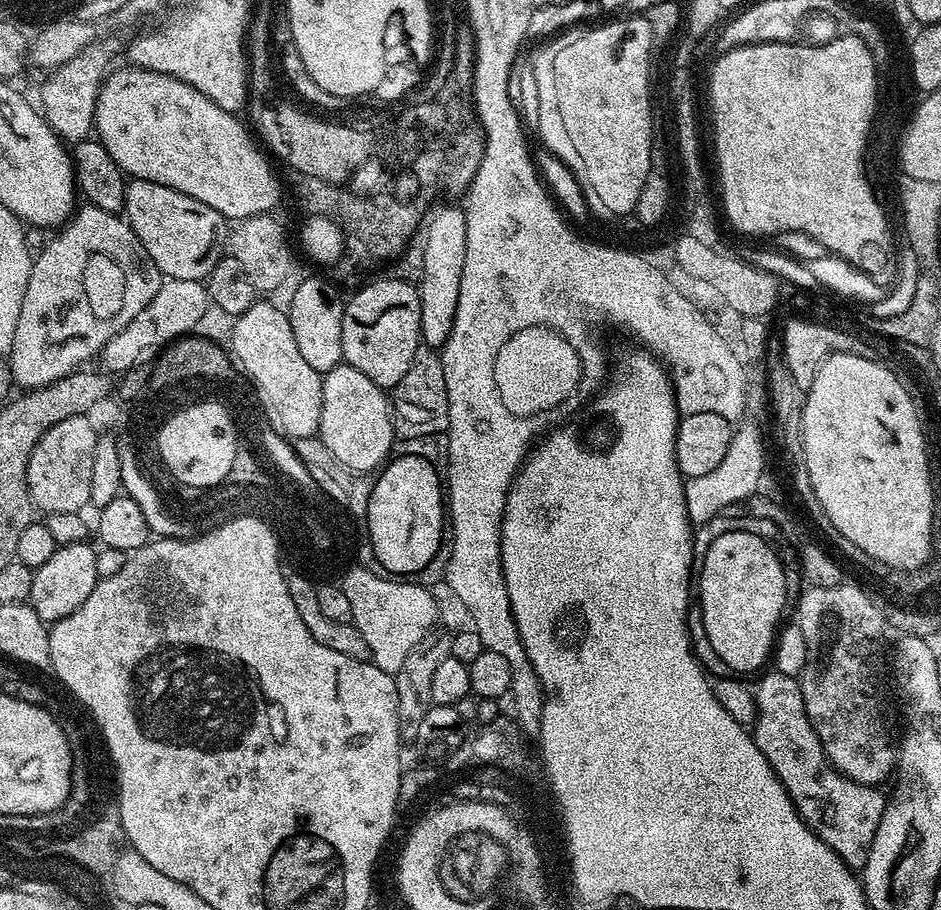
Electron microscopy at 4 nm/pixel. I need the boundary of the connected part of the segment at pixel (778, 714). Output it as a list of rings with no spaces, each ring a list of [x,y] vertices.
[[[775,670],[768,671],[754,684],[756,722],[751,729],[752,738],[758,750],[766,754],[766,762],[770,762],[774,774],[790,794],[800,819],[805,820],[813,834],[822,838],[822,842],[826,842],[826,846],[830,846],[830,850],[834,850],[849,868],[863,869],[878,822],[882,822],[885,793],[880,793],[879,787],[852,781],[832,767],[804,709],[799,679]]]

